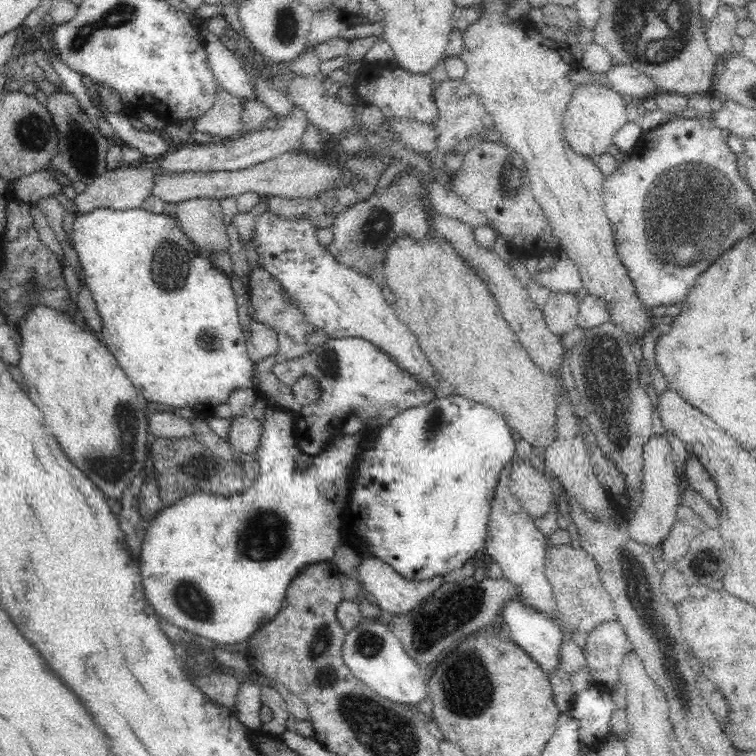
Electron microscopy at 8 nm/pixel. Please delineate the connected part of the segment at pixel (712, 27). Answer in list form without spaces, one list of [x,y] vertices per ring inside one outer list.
[[[721,3],[716,18],[705,30],[706,41],[716,56],[724,56],[733,51],[731,36],[735,34],[737,22],[732,8]]]

